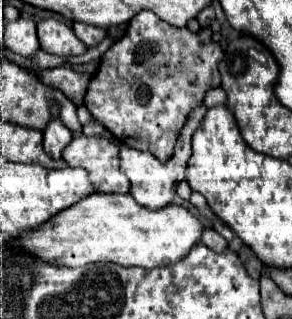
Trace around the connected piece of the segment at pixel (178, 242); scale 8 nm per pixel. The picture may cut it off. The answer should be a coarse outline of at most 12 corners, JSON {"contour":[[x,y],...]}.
{"contour":[[93,193],[17,245],[55,265],[155,269],[203,223],[131,193]]}

